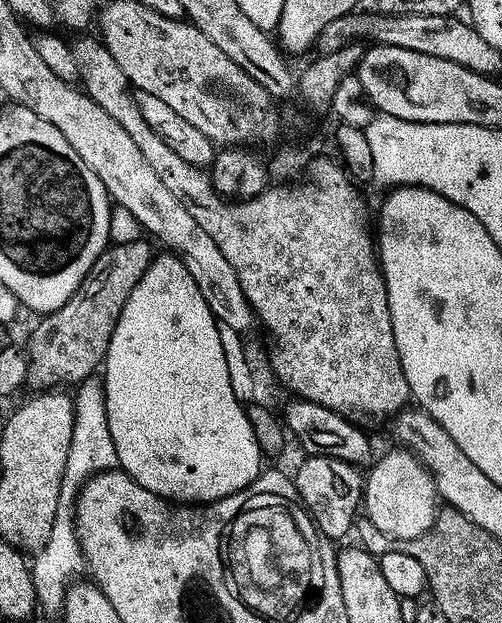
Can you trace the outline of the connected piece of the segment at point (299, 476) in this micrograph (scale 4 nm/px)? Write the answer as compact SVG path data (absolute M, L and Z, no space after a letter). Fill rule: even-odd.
M308 456L302 459L300 469L294 472L294 483L304 509L312 515L321 537L340 540L353 531L362 508L365 477L361 469L337 458Z

